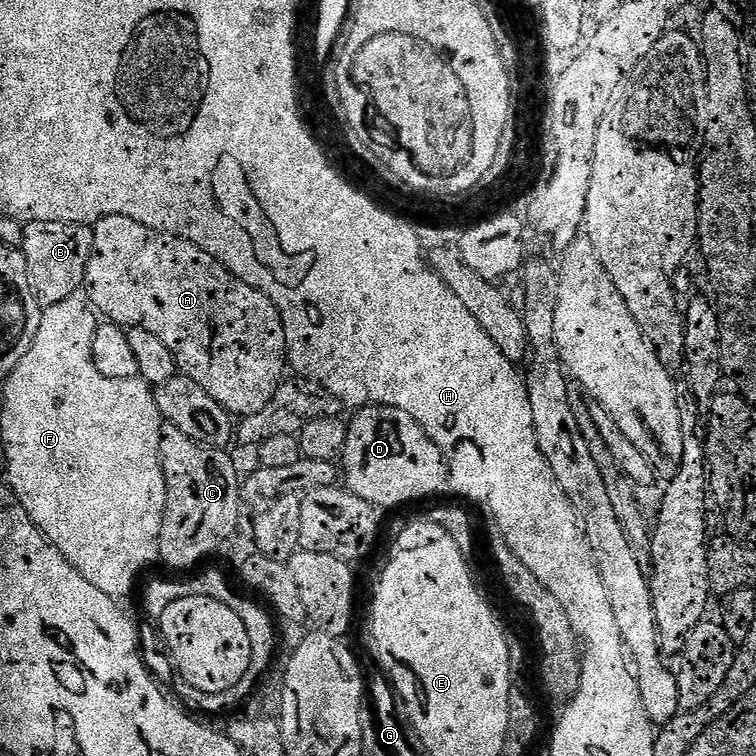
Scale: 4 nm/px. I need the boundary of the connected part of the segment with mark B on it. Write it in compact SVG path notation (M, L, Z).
M34 222L23 225L22 231L24 231L22 251L32 271L32 283L36 285L41 305L57 304L77 295L85 287L86 270L90 262L90 254L94 250L92 228L87 224L75 224L74 222Z

